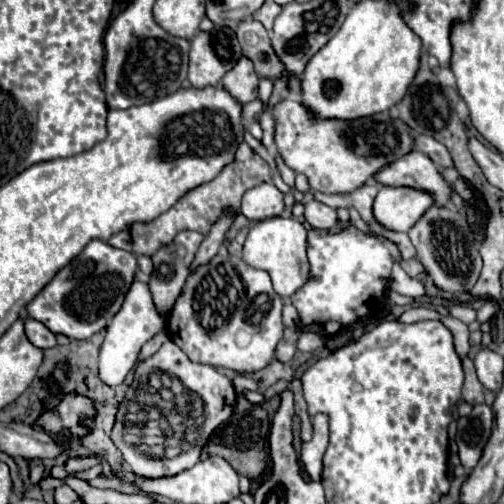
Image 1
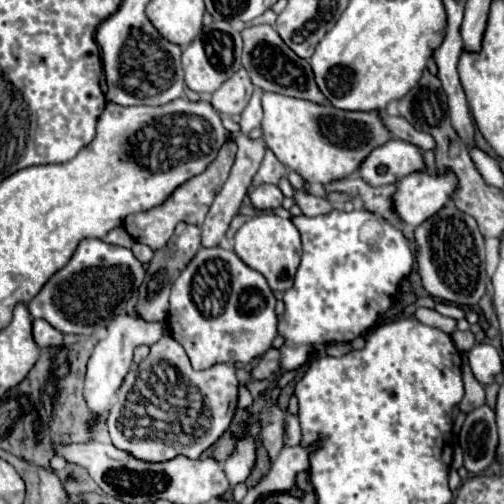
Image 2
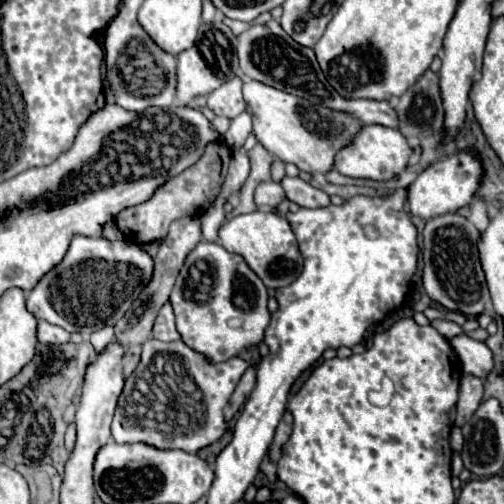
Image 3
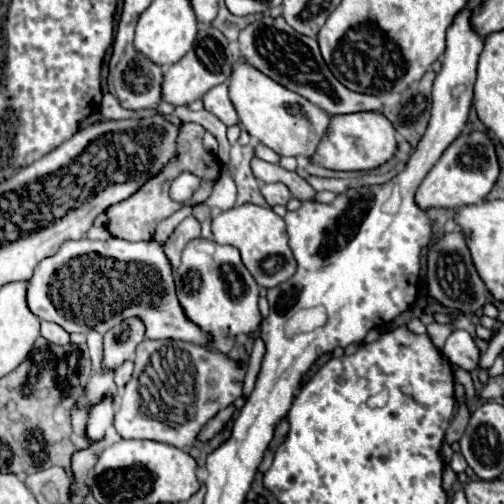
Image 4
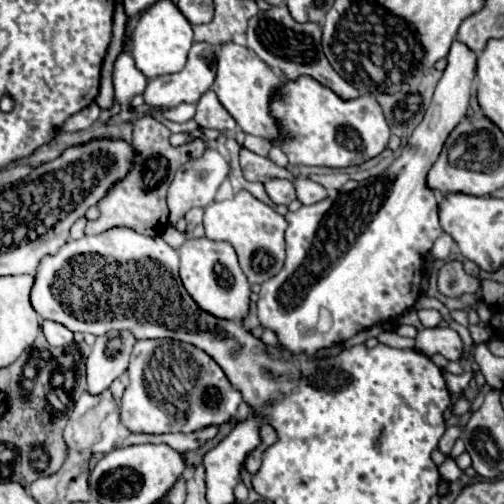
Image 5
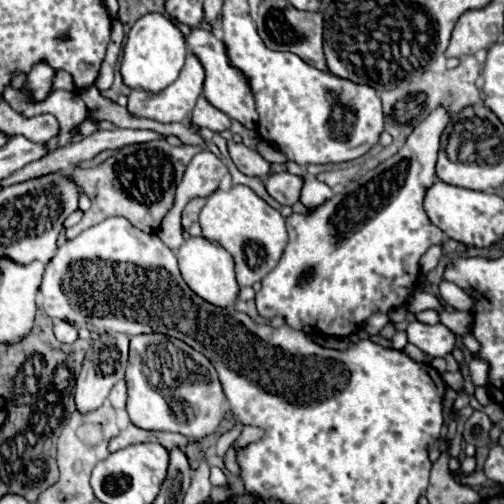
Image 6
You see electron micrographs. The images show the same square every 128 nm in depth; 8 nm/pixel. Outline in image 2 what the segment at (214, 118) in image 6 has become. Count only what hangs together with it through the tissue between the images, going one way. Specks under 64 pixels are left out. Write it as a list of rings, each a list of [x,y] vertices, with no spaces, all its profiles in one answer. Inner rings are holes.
[[[240,68],[212,94],[210,102],[220,114],[234,116],[234,114],[240,114],[248,106],[252,92],[254,92],[254,86],[248,72]]]

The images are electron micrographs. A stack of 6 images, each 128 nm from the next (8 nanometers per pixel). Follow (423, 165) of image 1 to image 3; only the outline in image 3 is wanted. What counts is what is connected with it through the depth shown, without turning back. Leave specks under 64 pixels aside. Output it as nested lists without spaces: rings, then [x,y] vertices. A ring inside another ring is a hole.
[[[364,126],[356,140],[342,148],[336,154],[336,170],[350,178],[366,178],[374,182],[386,182],[396,178],[404,168],[408,166],[408,160],[412,156],[412,148],[408,146],[406,138],[400,134],[400,130],[386,128],[386,126]]]

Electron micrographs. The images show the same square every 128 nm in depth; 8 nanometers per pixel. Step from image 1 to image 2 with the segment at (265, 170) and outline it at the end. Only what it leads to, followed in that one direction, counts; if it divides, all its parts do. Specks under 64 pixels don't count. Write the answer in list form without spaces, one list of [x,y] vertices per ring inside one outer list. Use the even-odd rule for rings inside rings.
[[[230,140],[228,144],[224,144],[224,148],[220,148],[218,158],[206,168],[206,172],[202,172],[200,176],[190,178],[180,188],[176,188],[174,194],[164,204],[148,210],[148,212],[138,212],[138,214],[128,216],[124,220],[124,228],[128,230],[128,234],[136,242],[146,244],[152,250],[160,250],[170,240],[170,236],[172,236],[172,232],[174,232],[174,228],[176,228],[178,222],[200,226],[204,222],[204,216],[208,214],[208,208],[210,208],[216,192],[220,192],[220,188],[224,186],[224,180],[228,180],[228,172],[232,170],[234,158],[236,158],[236,142]]]

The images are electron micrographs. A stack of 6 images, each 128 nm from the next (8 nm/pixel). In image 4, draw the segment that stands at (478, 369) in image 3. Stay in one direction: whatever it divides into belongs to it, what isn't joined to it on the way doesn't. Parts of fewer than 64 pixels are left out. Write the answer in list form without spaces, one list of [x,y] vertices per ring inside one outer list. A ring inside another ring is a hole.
[[[464,330],[452,332],[448,336],[442,352],[452,364],[456,364],[456,366],[460,366],[460,368],[464,368],[468,372],[472,372],[472,370],[476,370],[480,366],[480,350],[474,344],[472,336],[468,332],[464,332]]]

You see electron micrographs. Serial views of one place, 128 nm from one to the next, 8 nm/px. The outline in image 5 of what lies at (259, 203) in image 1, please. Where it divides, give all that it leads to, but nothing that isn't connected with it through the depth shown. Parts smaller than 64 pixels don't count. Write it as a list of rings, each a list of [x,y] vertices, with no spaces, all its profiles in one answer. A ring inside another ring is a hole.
[[[270,180],[264,186],[266,186],[266,194],[270,196],[270,200],[274,204],[286,204],[288,206],[296,198],[294,184],[290,180]]]

